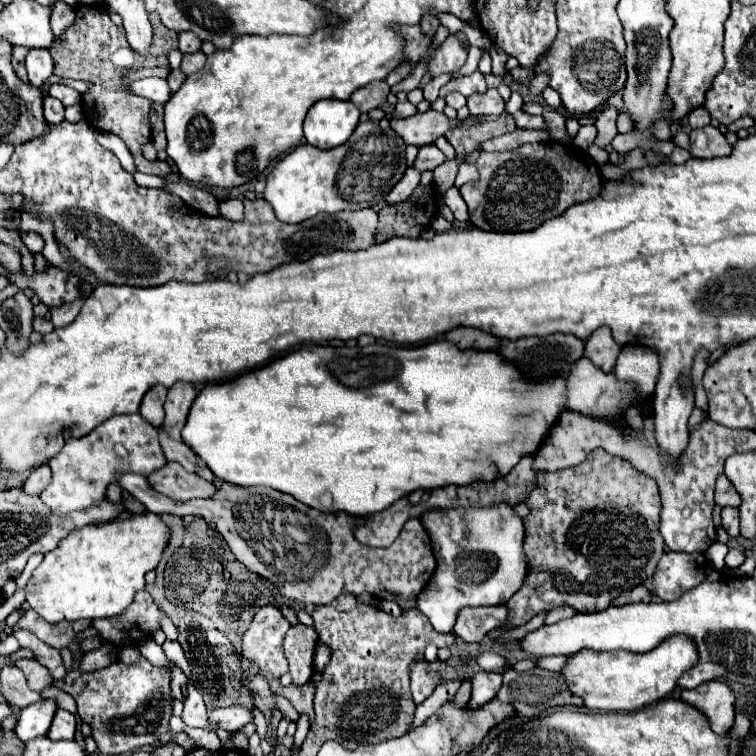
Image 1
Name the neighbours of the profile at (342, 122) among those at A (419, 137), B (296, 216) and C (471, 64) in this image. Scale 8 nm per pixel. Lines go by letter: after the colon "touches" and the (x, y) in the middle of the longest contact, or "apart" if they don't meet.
A: apart
B: touches (332, 147)
C: apart

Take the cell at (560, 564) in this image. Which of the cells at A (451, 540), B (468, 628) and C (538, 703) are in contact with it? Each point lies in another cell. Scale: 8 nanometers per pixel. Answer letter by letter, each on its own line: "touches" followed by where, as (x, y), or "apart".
A: touches (526, 562)
B: touches (507, 616)
C: apart

